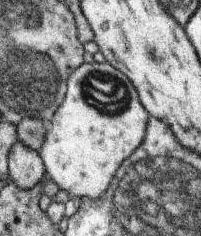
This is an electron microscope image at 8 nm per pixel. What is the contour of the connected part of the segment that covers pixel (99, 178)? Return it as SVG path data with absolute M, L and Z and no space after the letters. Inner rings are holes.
M83 62L68 75L64 100L50 116L43 145L38 151L46 177L60 190L67 192L70 198L80 198L89 202L108 190L123 160L141 145L150 115L140 104L133 84L119 70L108 63Z

